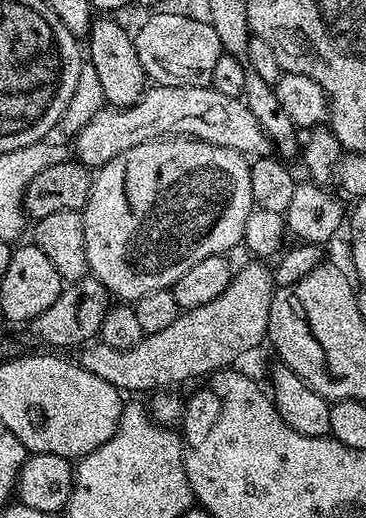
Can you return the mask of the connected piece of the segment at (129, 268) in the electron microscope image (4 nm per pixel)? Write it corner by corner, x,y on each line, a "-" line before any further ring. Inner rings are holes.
172,136
160,140
149,140
140,146
132,146
132,150
124,150
116,158
102,165
93,173
92,190
88,194
86,207
80,215
84,226
84,250
88,254
89,275
99,280
111,297
122,302
133,302
144,294
152,294
152,290
170,288
184,274
184,270
196,266
203,258
212,258
229,253
229,248
239,247
244,234
244,222
248,222
248,214
256,205
252,198
252,178
250,177
250,160
236,150
228,150
228,146
216,146
212,142
191,140
188,136

